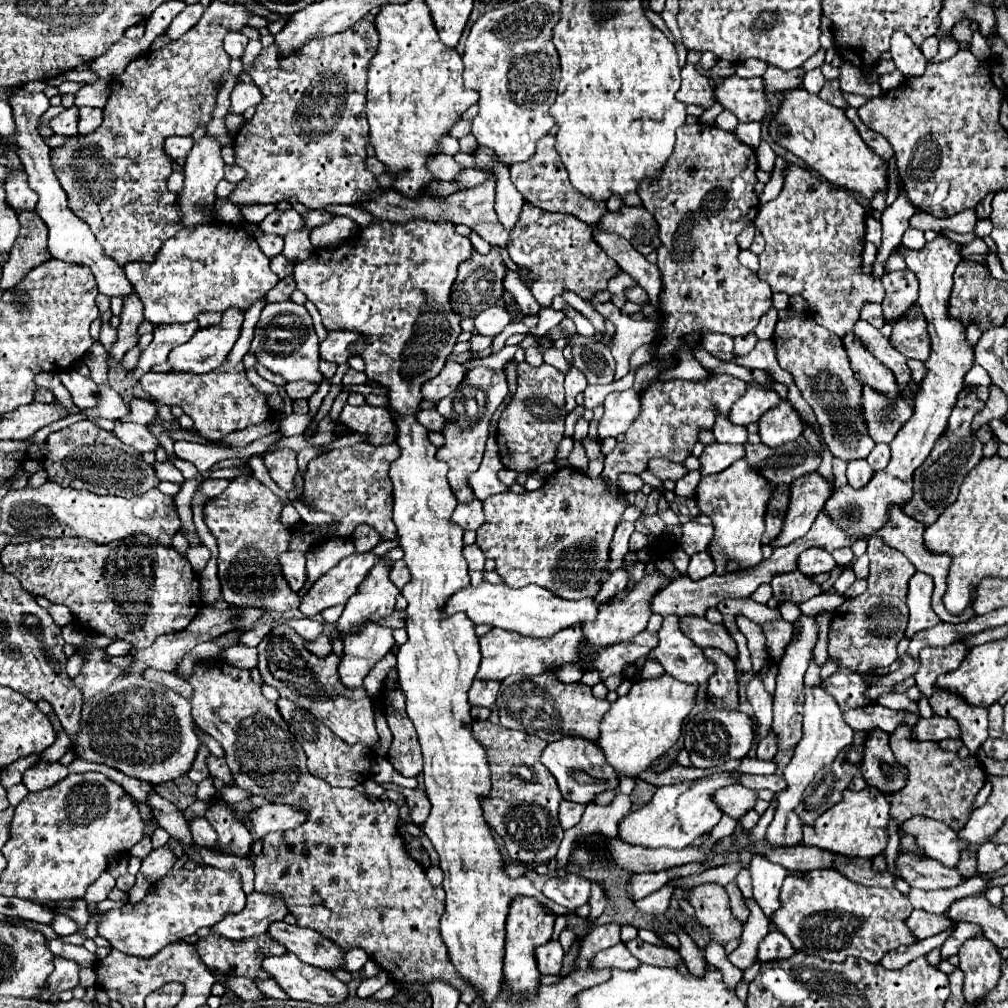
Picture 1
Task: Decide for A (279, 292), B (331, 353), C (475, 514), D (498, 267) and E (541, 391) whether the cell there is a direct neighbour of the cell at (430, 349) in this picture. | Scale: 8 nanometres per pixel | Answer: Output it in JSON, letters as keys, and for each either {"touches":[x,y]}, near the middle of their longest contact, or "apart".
{"A":{"touches":[294,281]},"B":{"touches":[353,332]},"C":{"touches":[454,521]},"D":{"touches":[449,300]},"E":"apart"}

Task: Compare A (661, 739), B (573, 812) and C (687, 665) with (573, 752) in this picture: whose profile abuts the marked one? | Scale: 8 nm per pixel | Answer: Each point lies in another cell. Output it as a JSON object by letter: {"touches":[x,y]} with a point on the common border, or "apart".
{"A":{"touches":[606,759]},"B":{"touches":[574,802]},"C":"apart"}

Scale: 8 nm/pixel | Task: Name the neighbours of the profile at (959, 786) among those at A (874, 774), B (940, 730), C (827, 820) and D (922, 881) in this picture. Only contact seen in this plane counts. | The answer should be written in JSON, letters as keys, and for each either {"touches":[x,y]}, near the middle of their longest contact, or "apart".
{"A":{"touches":[900,765]},"B":{"touches":[920,740]},"C":{"touches":[889,807]},"D":{"touches":[912,853]}}

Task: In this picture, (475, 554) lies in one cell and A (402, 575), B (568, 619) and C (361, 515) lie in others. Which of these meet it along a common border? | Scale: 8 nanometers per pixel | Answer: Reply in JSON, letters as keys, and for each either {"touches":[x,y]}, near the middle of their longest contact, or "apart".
{"A":"apart","B":{"touches":[478,584]},"C":"apart"}

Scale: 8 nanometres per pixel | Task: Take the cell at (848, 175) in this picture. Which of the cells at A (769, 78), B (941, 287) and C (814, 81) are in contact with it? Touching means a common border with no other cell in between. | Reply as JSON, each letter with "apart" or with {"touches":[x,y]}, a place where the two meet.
{"A":{"touches":[792,88]},"B":"apart","C":{"touches":[809,91]}}

